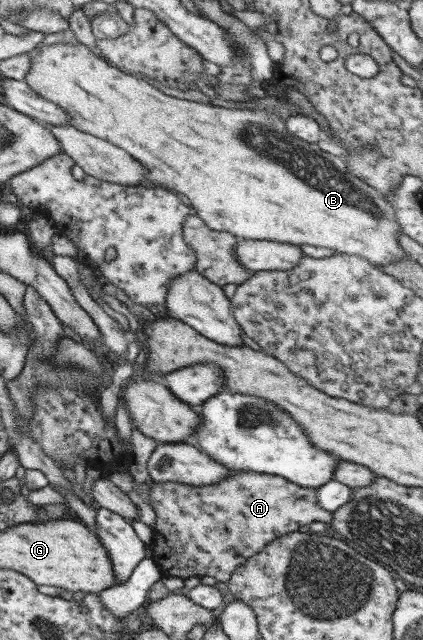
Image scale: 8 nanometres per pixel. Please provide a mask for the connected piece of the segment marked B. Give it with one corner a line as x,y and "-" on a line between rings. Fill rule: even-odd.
81,43
44,45
28,56
29,70
23,80
37,95
65,111
73,128
121,148
147,166
145,179
178,193
211,230
229,232
243,240
323,246
335,254
362,256
374,266
387,266
405,258
405,251
397,243
401,227
385,198
349,174
341,157
289,134
285,119
265,110
223,108
171,97
139,76
107,64

